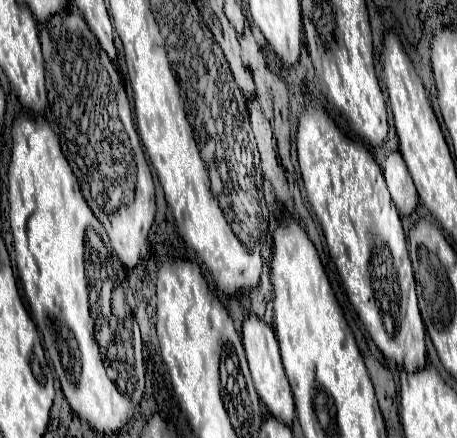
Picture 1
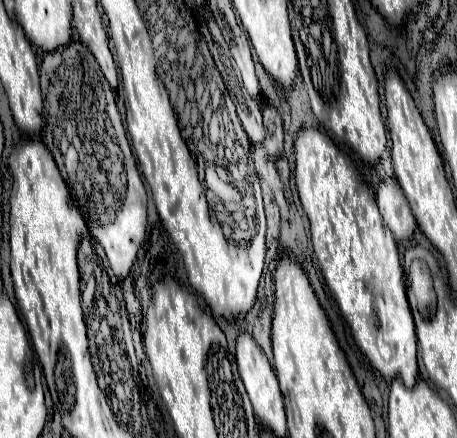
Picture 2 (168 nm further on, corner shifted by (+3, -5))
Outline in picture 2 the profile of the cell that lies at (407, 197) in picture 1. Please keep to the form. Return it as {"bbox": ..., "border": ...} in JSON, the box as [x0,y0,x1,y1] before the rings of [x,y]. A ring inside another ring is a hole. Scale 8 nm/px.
{"bbox":[378,178,416,240],"border":[[[386,178],[380,182],[378,192],[378,208],[386,222],[386,226],[392,230],[396,240],[408,240],[416,228],[416,218],[412,216],[412,210],[408,206],[408,200],[396,182],[396,178]]]}

